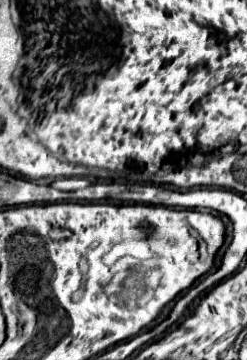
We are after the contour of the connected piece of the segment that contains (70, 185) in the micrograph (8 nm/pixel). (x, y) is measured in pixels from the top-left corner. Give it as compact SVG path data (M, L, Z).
M74 177L74 179L56 179L52 183L56 189L62 189L62 191L76 191L76 189L82 189L82 187L88 187L90 181L88 179L80 179L80 177Z

